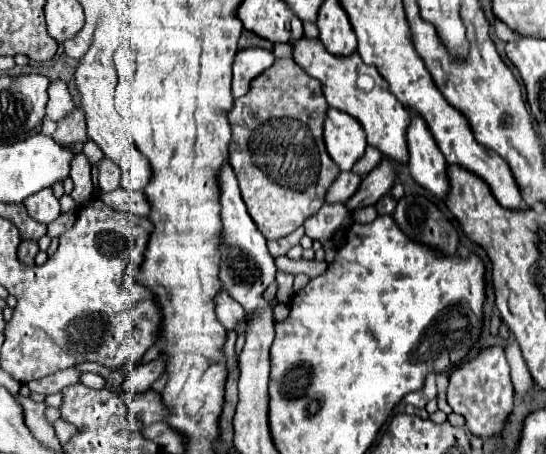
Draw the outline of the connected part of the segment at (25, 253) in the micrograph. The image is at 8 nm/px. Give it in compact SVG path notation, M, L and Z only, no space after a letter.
M21 240L21 244L19 244L19 260L21 260L23 264L33 266L37 252L39 252L37 240Z

